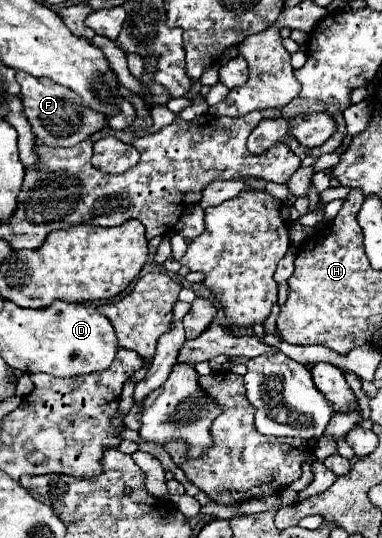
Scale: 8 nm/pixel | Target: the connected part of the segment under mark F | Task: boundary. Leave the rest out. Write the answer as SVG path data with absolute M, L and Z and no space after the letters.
M18 71L16 81L22 87L22 103L24 103L24 115L30 121L34 137L50 147L74 147L82 141L86 141L90 135L102 131L108 121L104 113L88 109L82 105L82 97L74 93L68 87L58 85L50 77L34 77L30 73Z

